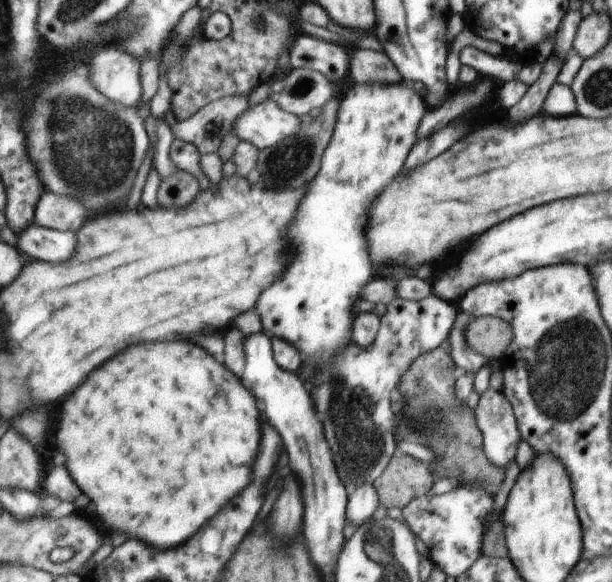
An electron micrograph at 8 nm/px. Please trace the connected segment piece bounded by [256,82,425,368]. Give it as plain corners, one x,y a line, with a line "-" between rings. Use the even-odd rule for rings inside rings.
403,82
353,84
340,100
333,135
325,151
327,156
323,155
323,168
319,168
319,176
311,180
307,194
287,226
287,238
291,238
295,256
287,260
283,276
271,284
271,288
263,290
256,310
263,333
291,342
305,354
305,368
321,366
347,344
345,334
349,334
353,320
351,304
357,300
363,284
371,280
371,262
363,238
365,212
379,190
401,170
423,114
425,106
421,96

